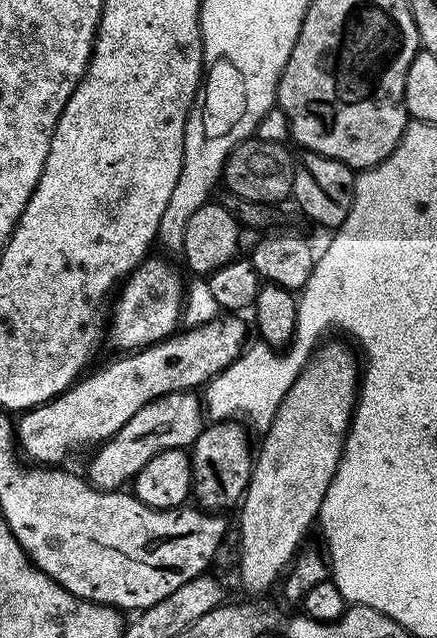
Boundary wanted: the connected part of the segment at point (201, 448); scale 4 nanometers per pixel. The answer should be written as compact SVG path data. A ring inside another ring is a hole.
M217 419L206 424L191 446L192 496L206 511L225 511L240 506L253 474L255 449L249 446L250 430L237 419ZM213 424L213 425L209 425ZM249 432L249 433L248 433Z

